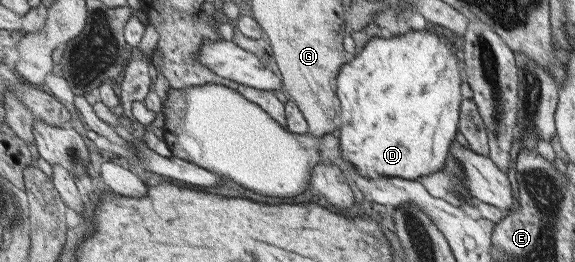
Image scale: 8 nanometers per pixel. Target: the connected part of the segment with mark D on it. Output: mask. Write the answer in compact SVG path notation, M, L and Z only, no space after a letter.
M429 28L428 30L411 30L402 35L393 35L389 38L371 37L363 46L363 49L351 59L350 62L339 67L339 72L333 80L334 95L338 99L337 115L339 117L339 154L343 162L349 162L361 176L365 178L375 178L375 176L399 177L405 180L413 180L419 176L425 176L437 172L443 166L447 148L455 136L457 130L457 108L461 103L459 96L459 72L455 68L455 59L453 56L453 42L445 37L439 37Z

